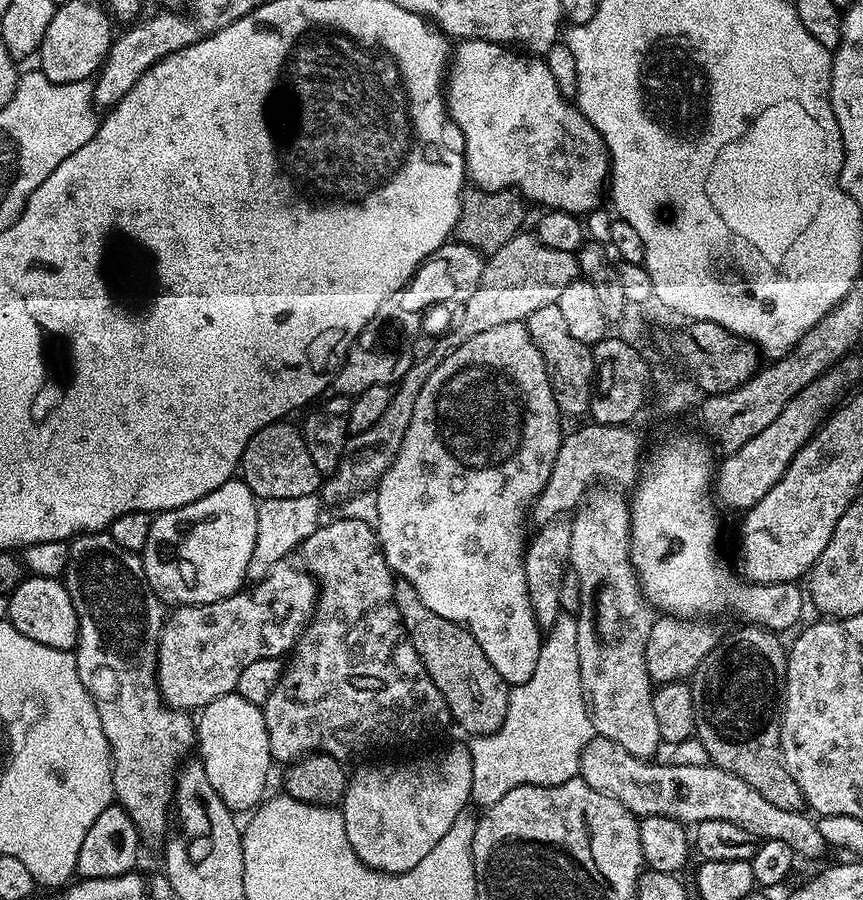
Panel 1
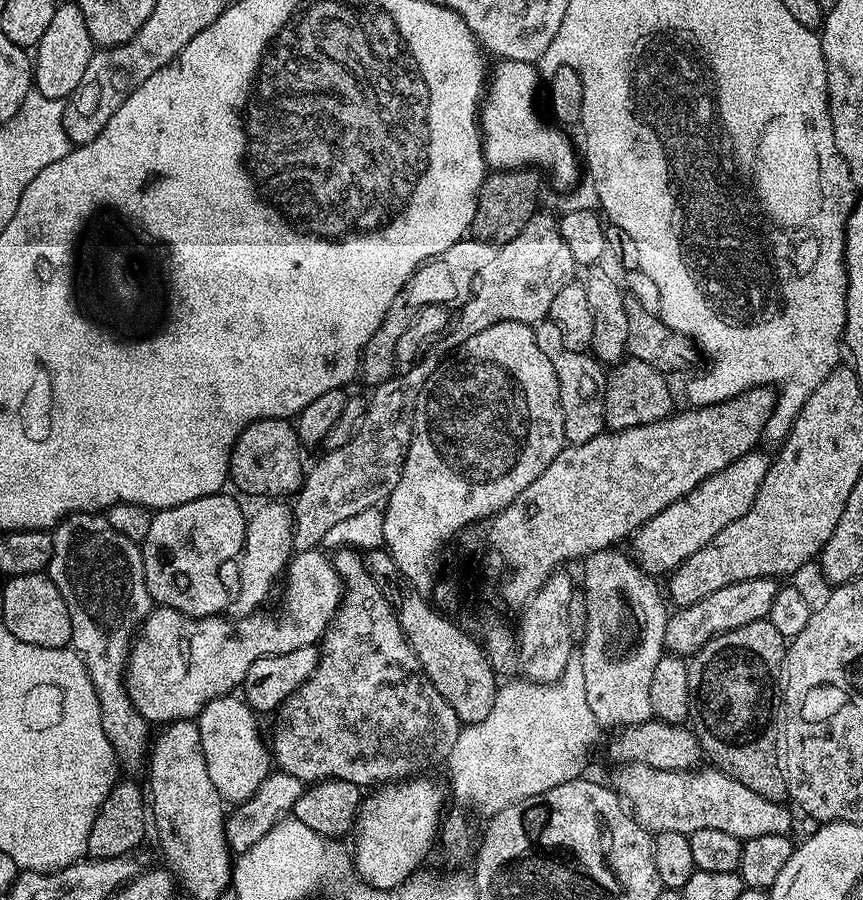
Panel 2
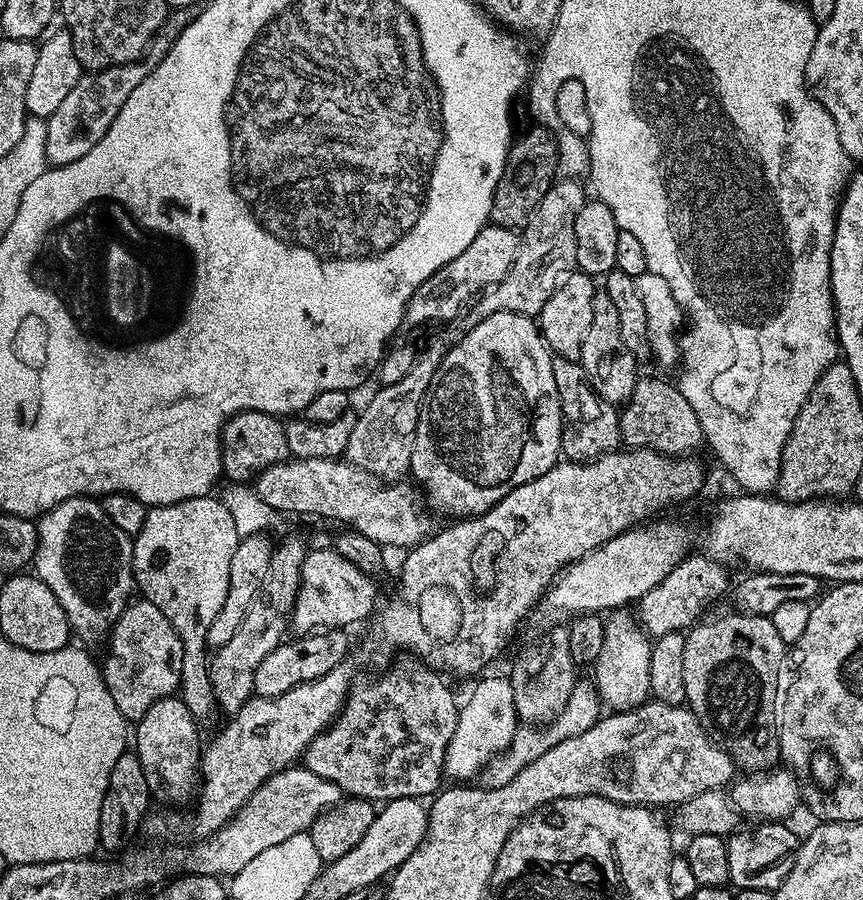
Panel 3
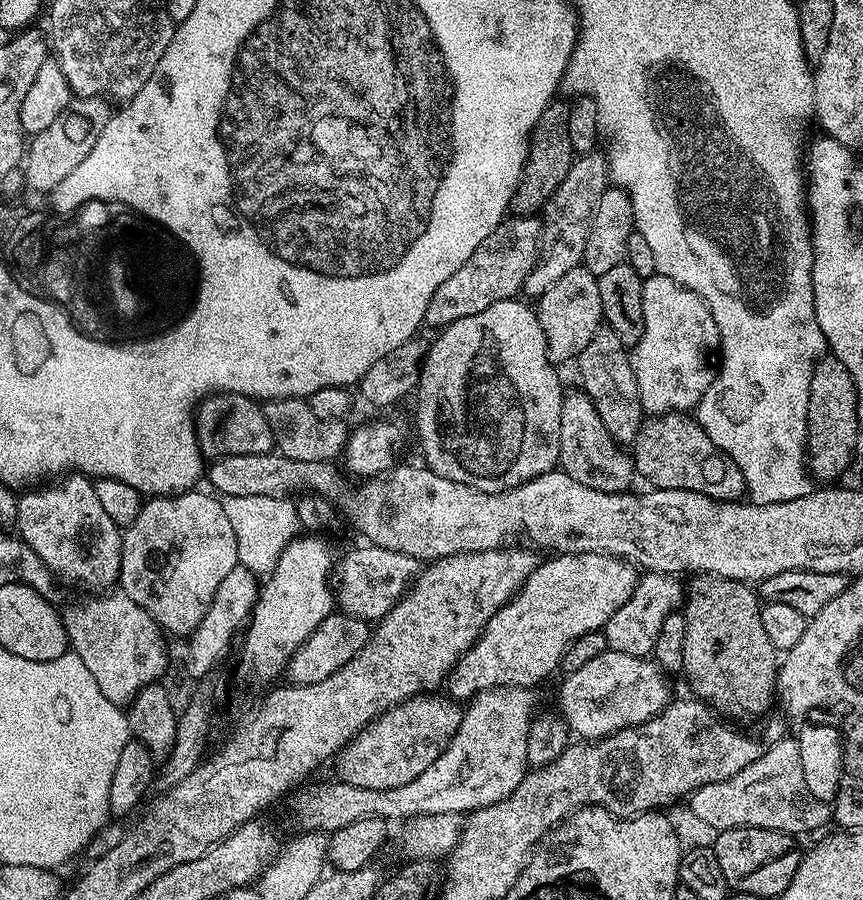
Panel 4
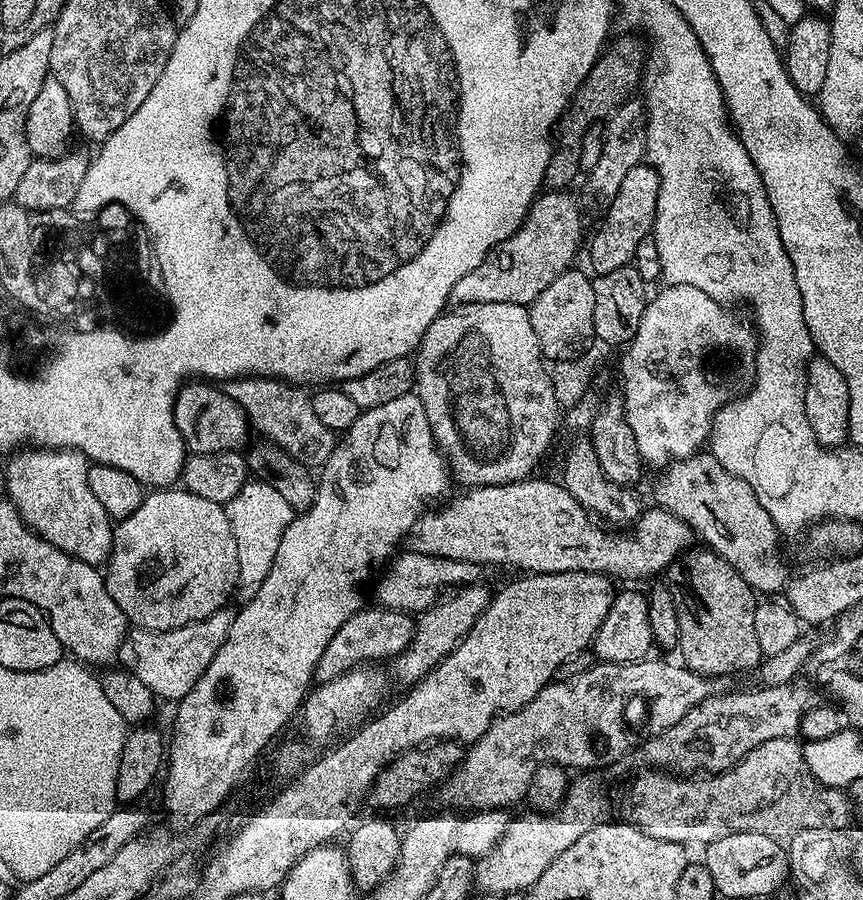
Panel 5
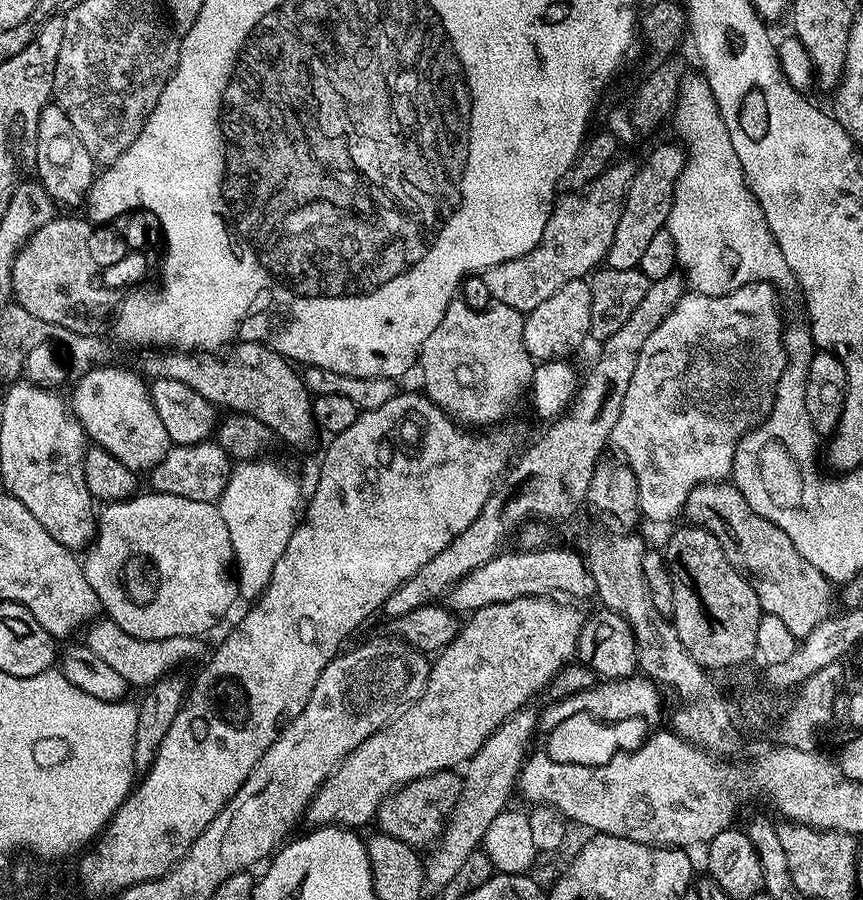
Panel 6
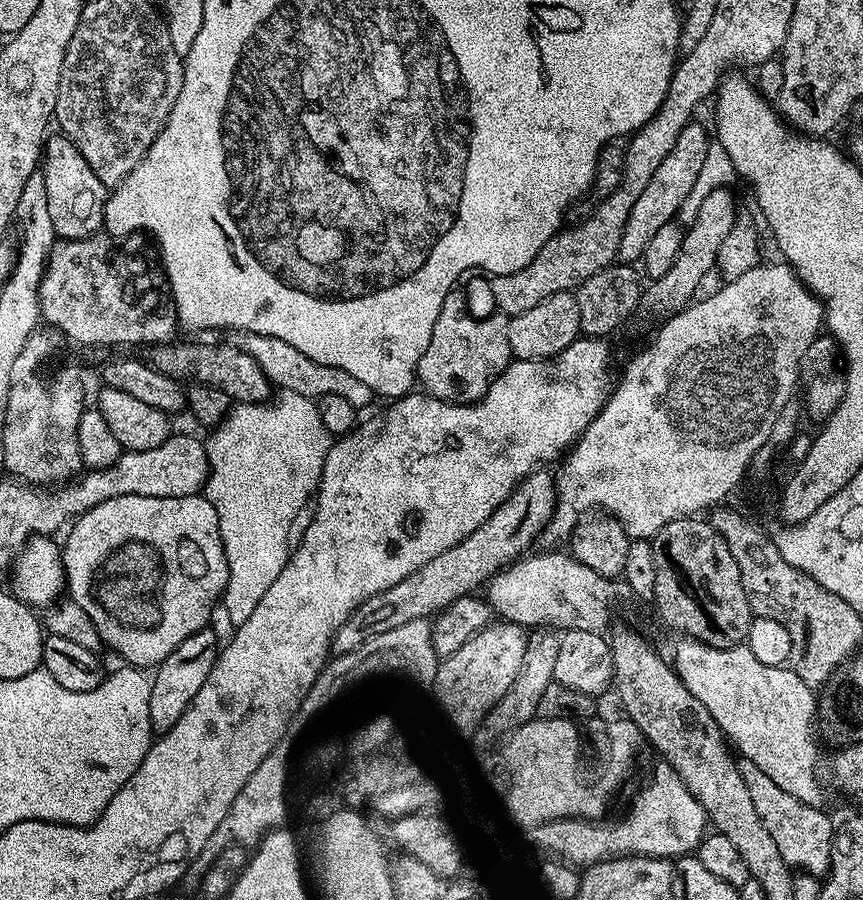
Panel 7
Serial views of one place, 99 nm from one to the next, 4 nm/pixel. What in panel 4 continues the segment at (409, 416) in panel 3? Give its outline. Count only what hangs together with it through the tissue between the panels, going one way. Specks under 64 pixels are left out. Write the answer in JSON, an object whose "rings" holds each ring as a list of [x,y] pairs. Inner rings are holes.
{"rings":[[[593,150],[577,155],[566,178],[557,186],[542,209],[541,245],[536,264],[525,280],[524,292],[538,298],[567,271],[583,263],[586,238],[591,218],[596,211],[598,199],[610,187],[608,162],[599,151]]]}

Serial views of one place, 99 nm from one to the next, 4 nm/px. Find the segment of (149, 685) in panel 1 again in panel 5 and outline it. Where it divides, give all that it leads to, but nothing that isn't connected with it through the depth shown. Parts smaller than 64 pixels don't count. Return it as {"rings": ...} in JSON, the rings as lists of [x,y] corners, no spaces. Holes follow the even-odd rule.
{"rings":[[[24,450],[13,456],[16,457],[8,464],[7,495],[20,512],[25,524],[58,550],[76,556],[87,564],[103,565],[112,554],[114,524],[109,520],[106,510],[102,510],[98,498],[94,498],[94,494],[90,491],[88,457],[71,450]]]}

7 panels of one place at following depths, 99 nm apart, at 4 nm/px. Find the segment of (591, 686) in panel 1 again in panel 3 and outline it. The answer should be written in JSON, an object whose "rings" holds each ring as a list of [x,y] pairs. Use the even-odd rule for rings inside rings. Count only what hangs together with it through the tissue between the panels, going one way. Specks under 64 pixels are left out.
{"rings":[[[627,607],[609,611],[604,620],[605,638],[601,653],[598,654],[594,670],[594,685],[599,698],[605,705],[609,704],[612,712],[625,712],[648,703],[650,699],[650,654],[652,640],[640,626],[639,619],[628,613]]]}

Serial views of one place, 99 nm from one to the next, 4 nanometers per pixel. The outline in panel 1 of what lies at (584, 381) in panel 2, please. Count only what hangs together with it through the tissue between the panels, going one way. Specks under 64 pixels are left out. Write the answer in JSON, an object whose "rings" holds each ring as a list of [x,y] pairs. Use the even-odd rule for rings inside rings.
{"rings":[[[556,304],[544,306],[532,313],[527,319],[528,333],[537,347],[542,360],[546,362],[547,376],[550,378],[551,392],[561,415],[587,415],[591,409],[592,390],[595,381],[595,364],[592,348],[571,337],[562,312]]]}

